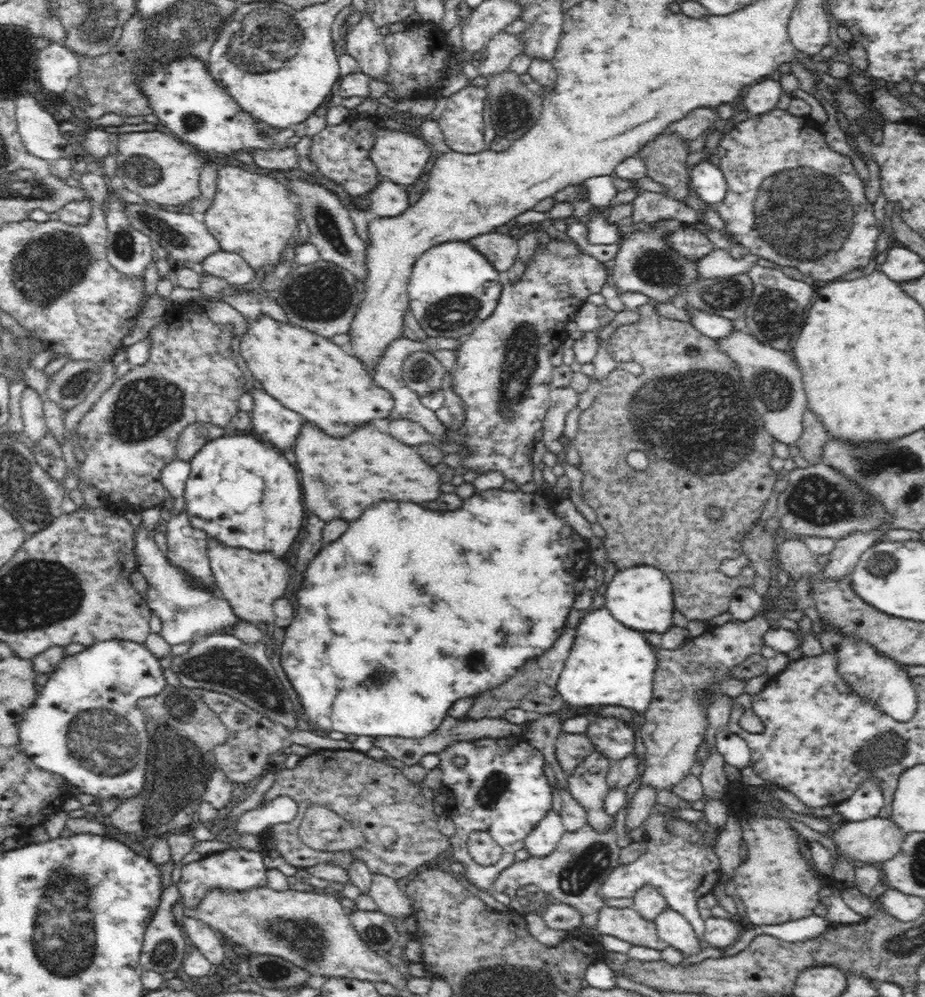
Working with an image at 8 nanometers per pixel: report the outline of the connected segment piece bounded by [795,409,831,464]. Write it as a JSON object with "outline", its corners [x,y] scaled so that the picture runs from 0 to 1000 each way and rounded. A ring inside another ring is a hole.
{"outline":[[[871,410],[868,415],[868,430],[859,443],[865,457],[875,464],[886,463],[891,455],[892,444],[898,437],[893,433],[891,426],[877,411]]]}

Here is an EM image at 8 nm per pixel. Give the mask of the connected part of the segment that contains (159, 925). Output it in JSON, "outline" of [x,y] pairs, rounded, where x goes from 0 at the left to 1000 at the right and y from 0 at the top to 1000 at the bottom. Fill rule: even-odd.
{"outline":[[[190,863],[189,872],[185,877],[186,881],[188,881],[188,886],[175,893],[173,909],[171,909],[169,917],[166,917],[164,923],[158,929],[155,951],[150,963],[151,969],[157,974],[166,973],[166,975],[171,975],[171,977],[175,977],[178,980],[186,979],[195,974],[199,965],[199,955],[201,955],[201,939],[197,937],[197,933],[190,927],[191,923],[188,923],[188,919],[186,919],[186,916],[189,914],[187,908],[191,905],[191,901],[195,898],[189,887],[195,881],[195,873],[197,873],[199,868],[200,863]]]}

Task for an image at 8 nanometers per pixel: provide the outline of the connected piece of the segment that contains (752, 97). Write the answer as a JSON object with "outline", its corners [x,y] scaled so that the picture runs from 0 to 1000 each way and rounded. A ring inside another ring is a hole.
{"outline":[[[828,78],[809,90],[803,97],[804,111],[809,117],[822,117],[838,110],[841,99],[846,94],[846,89],[841,81]]]}

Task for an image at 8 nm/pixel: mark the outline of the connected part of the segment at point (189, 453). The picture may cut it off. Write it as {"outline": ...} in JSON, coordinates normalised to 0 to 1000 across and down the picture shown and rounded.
{"outline":[[[211,423],[202,425],[190,438],[188,457],[202,462],[216,451],[216,448],[228,439],[248,434],[248,429],[234,427],[227,423]]]}

